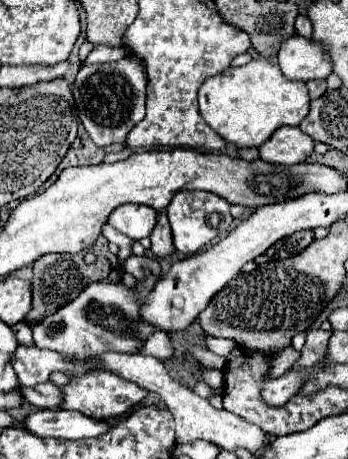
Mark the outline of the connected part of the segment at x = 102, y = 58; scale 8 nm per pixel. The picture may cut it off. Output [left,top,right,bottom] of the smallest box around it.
[81,46,127,66]

